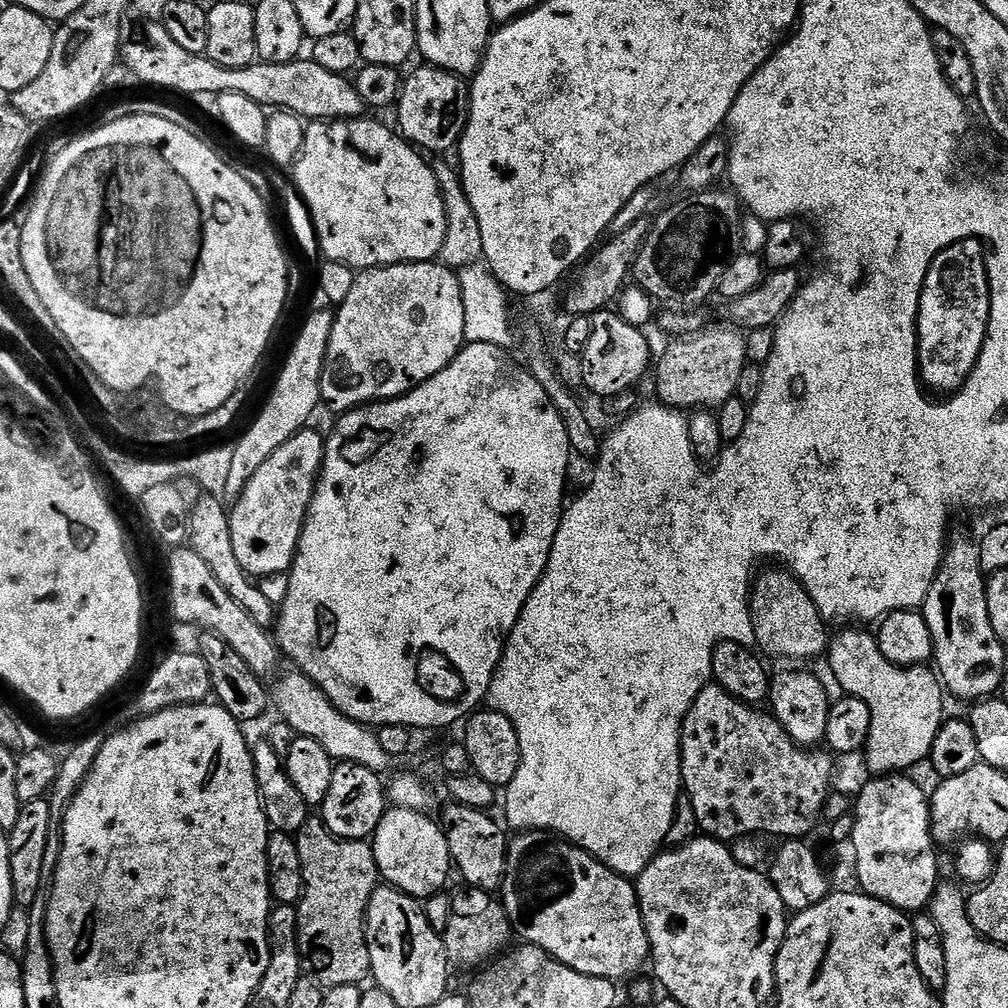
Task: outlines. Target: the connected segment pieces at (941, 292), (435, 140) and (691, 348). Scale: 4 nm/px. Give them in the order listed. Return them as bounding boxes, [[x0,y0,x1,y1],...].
[[916,240,991,393],[395,66,470,152],[656,328,747,410]]

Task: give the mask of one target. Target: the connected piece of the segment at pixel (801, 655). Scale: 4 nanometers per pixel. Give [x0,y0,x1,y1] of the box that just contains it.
[750,572,830,660]

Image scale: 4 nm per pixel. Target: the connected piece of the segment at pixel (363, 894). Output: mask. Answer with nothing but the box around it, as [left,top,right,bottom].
[295,826,378,990]

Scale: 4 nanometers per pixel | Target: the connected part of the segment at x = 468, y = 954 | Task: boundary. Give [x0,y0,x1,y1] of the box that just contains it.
[443,887,513,964]

